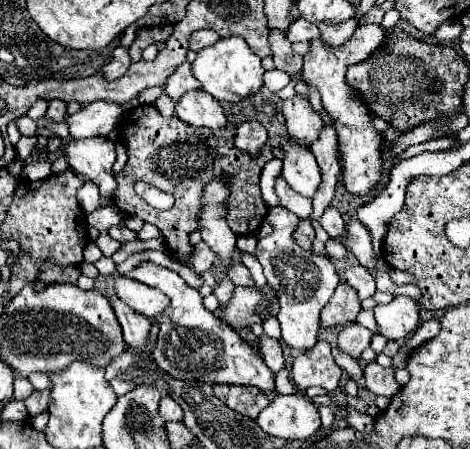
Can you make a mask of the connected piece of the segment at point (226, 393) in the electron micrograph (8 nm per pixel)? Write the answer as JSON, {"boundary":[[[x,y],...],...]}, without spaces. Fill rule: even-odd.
{"boundary":[[[216,384],[214,394],[234,412],[248,416],[248,418],[258,418],[258,414],[270,404],[270,396],[264,394],[258,388],[250,386],[234,386],[234,384]]]}

